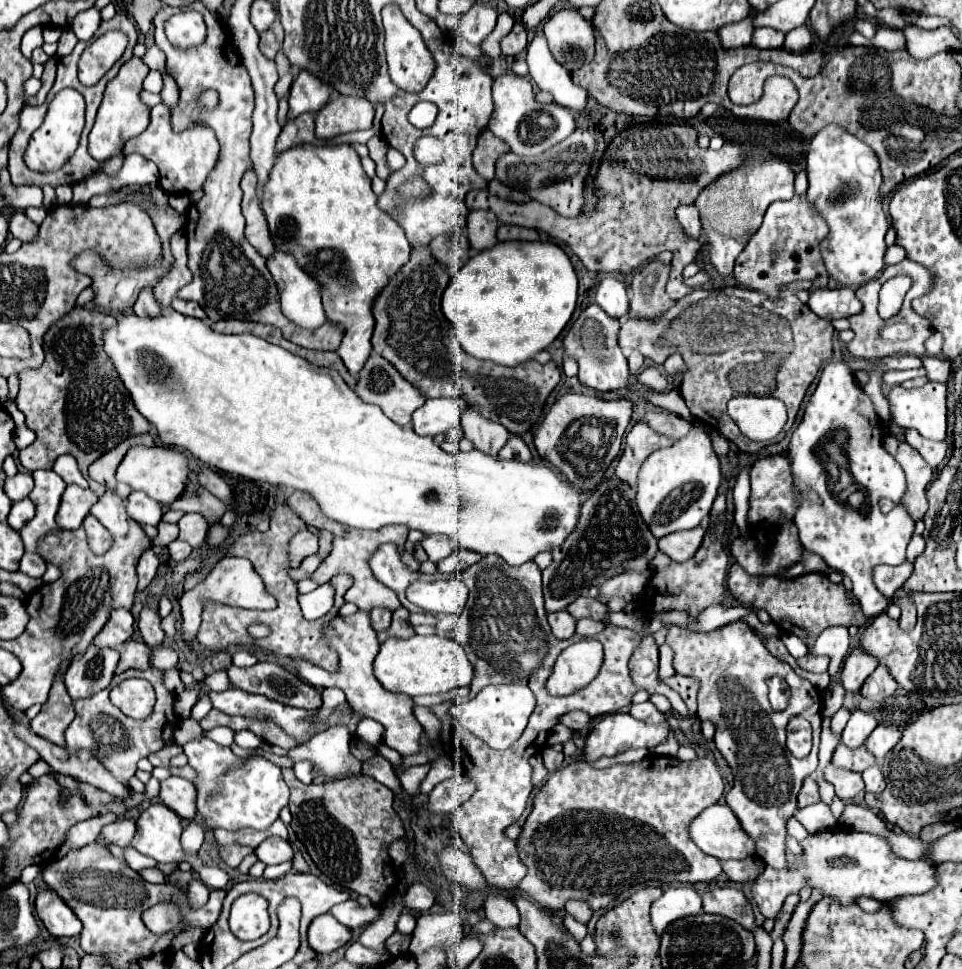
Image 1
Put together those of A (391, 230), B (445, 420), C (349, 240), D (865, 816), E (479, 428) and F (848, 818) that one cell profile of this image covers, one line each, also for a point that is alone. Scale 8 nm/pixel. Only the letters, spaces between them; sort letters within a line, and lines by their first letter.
A C
B
D F
E

